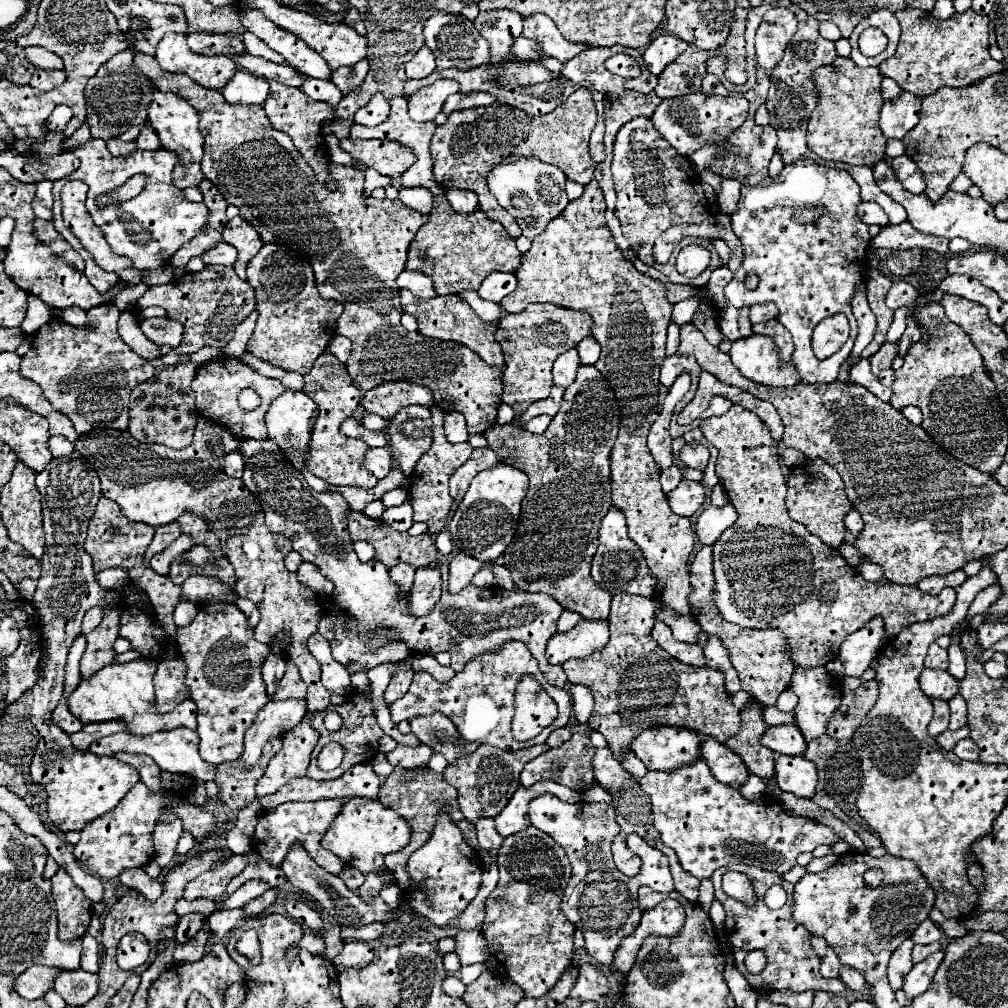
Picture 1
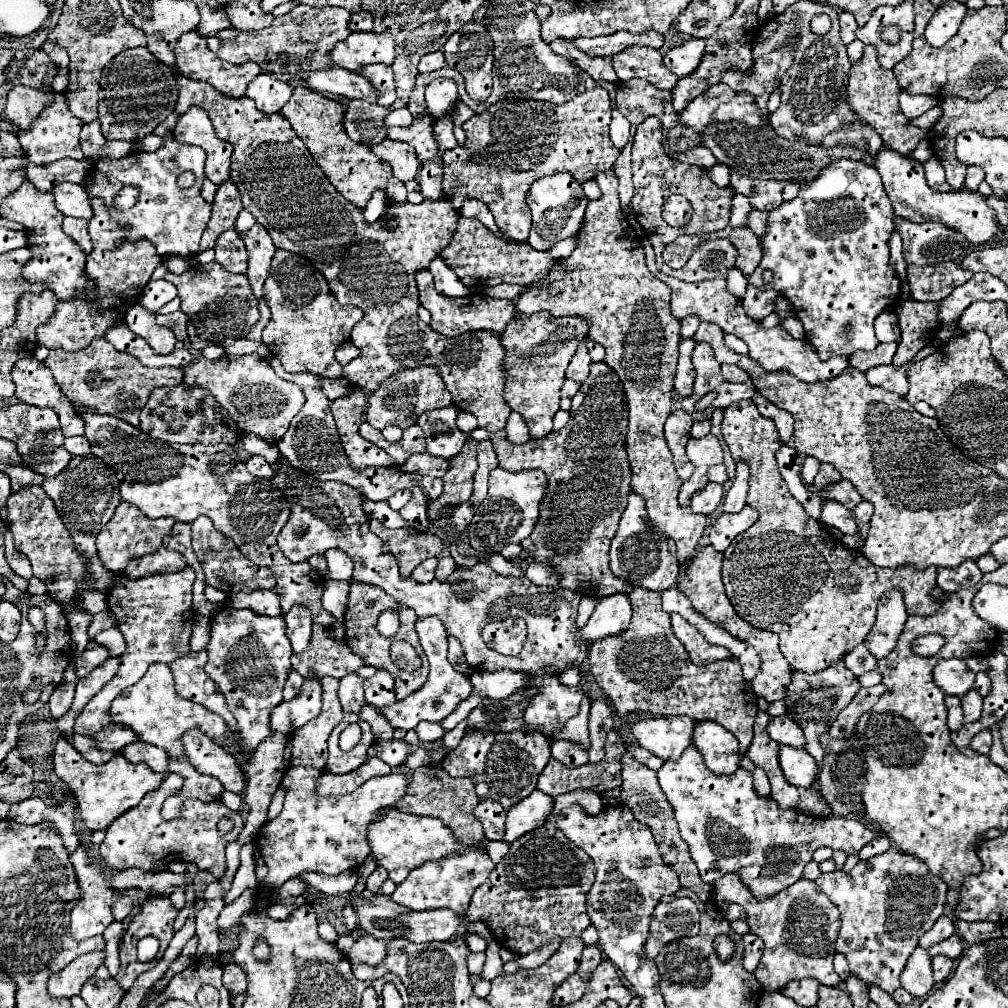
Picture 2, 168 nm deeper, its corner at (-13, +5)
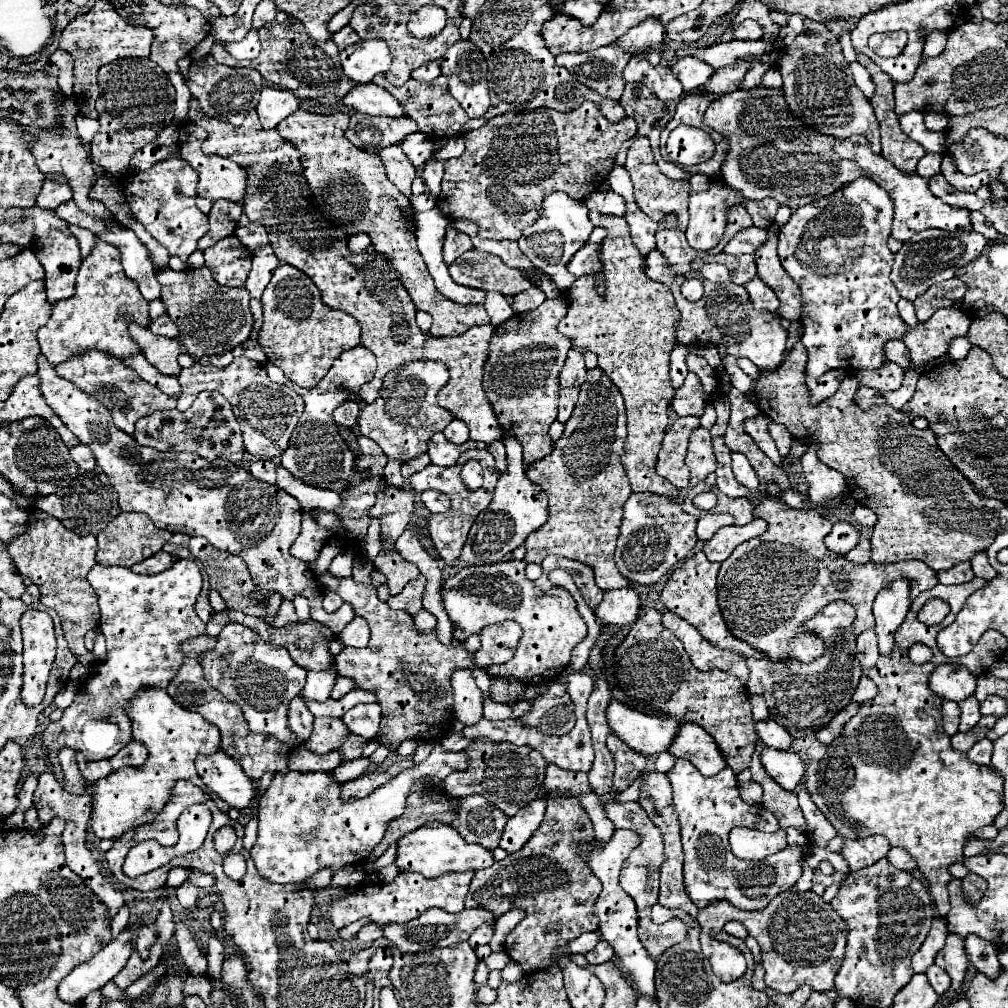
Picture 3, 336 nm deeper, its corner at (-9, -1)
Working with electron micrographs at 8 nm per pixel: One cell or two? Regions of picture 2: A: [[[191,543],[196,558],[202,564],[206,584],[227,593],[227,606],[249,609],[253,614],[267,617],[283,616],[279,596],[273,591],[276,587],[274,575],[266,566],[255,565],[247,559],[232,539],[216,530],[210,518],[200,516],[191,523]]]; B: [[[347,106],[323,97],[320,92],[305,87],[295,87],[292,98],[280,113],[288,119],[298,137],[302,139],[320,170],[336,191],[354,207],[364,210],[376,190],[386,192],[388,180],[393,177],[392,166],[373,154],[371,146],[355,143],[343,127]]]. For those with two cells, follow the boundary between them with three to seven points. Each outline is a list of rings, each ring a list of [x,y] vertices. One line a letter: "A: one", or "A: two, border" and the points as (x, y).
A: two, border (272, 590), (259, 589), (249, 592), (235, 592), (228, 595)
B: one

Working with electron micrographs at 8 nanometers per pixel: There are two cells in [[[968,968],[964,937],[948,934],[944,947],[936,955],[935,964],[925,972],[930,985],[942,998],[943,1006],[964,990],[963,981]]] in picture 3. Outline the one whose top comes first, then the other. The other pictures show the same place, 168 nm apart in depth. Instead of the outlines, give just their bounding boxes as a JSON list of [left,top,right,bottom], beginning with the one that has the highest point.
[[935,934,969,1006],[925,964,951,998]]

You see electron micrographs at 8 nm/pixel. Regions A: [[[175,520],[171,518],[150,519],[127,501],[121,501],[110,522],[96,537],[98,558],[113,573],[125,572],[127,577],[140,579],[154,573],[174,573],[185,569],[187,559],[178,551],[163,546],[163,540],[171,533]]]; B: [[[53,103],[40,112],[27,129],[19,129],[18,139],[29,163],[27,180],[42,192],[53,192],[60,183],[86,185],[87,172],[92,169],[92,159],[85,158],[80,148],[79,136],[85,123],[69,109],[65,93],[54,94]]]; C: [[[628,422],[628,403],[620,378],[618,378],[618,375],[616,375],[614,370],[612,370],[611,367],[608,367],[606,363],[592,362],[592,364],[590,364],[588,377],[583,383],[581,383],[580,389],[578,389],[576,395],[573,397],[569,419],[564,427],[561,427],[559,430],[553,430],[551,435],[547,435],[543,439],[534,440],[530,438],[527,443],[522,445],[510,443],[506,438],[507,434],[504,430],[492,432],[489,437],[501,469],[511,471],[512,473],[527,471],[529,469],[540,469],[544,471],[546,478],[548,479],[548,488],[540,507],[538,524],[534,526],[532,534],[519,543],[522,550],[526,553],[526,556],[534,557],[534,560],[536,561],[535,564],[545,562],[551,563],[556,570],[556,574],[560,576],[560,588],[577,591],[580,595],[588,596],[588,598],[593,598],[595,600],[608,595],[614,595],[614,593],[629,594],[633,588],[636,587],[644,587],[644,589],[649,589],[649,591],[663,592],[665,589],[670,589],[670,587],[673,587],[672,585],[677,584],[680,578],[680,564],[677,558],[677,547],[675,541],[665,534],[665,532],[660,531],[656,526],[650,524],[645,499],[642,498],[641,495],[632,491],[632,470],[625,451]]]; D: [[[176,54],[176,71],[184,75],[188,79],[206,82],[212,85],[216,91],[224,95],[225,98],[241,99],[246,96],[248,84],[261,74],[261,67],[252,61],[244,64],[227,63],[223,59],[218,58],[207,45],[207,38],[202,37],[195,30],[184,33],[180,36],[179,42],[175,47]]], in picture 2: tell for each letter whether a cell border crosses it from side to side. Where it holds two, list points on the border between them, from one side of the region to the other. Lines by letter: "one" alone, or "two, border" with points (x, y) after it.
A: two, border (162, 546), (160, 545), (149, 554), (133, 558), (124, 568), (125, 571)
B: two, border (85, 158), (63, 157), (46, 164), (29, 162)
C: two, border (632, 491), (626, 499), (608, 550), (611, 572), (623, 578), (632, 588)
D: one

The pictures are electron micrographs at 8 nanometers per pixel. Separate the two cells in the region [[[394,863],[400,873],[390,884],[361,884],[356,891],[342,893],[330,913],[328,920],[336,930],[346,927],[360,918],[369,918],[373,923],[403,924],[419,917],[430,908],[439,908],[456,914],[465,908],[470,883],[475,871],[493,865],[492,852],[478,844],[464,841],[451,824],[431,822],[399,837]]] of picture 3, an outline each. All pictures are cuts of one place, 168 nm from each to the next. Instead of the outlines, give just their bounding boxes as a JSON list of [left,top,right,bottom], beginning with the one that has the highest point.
[[394,822,493,878],[327,871,475,930]]

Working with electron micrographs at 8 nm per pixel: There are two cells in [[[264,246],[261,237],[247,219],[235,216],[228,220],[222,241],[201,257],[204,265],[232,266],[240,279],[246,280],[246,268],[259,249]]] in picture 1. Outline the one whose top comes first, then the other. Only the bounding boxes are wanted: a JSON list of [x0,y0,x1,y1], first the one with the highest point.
[[222,216,264,280],[201,242,238,266]]

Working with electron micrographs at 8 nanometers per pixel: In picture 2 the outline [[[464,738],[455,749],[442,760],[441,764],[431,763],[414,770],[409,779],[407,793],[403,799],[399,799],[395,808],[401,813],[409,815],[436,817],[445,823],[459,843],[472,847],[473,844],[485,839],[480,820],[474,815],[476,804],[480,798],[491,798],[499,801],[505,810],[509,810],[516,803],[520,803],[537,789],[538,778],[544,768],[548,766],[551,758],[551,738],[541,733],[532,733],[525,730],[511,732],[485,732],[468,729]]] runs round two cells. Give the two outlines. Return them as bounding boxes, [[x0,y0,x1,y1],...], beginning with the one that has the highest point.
[[441,729,551,810],[395,763,485,847]]

